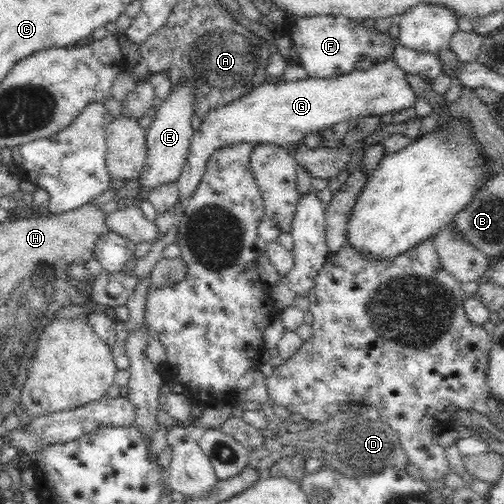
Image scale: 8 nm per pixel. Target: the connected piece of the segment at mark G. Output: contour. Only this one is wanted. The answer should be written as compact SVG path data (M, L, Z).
M393 54L366 71L354 70L326 79L308 77L295 82L280 80L276 84L262 83L240 99L210 110L204 116L200 130L192 135L183 172L177 182L179 202L183 206L188 204L188 198L196 190L205 171L208 157L219 148L241 142L284 147L285 144L303 142L306 135L343 121L400 112L414 105L416 97L406 81L406 73L394 61Z

